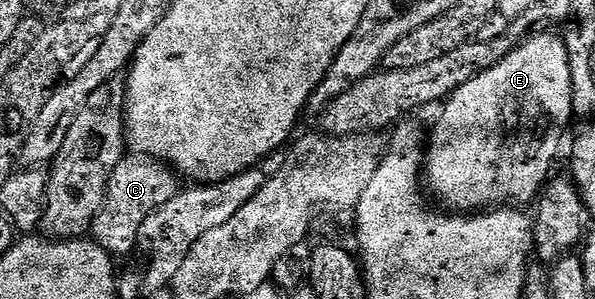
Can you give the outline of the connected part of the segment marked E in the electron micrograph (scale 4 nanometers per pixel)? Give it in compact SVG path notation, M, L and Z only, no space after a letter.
M557 33L537 34L529 38L527 42L520 43L516 49L500 64L496 64L487 71L480 72L474 79L470 80L463 87L460 87L454 94L446 98L442 115L434 126L434 135L429 135L428 149L424 154L424 186L431 195L435 194L443 202L445 209L450 212L486 212L491 208L506 208L511 204L522 204L518 202L533 203L542 193L543 186L551 177L550 169L554 166L554 157L562 146L562 133L566 125L572 122L572 71L568 68L568 52L564 48L561 37Z

